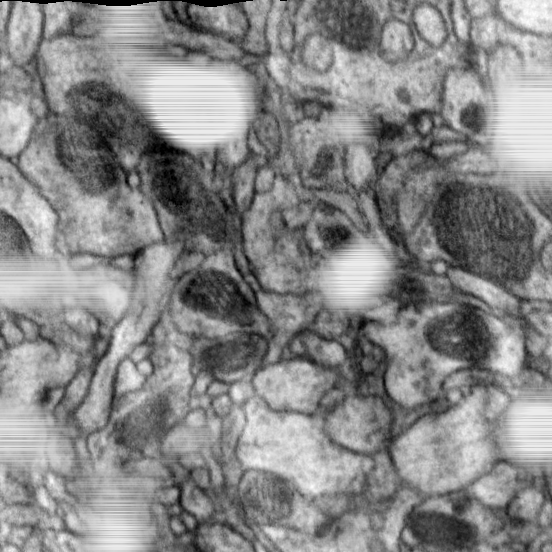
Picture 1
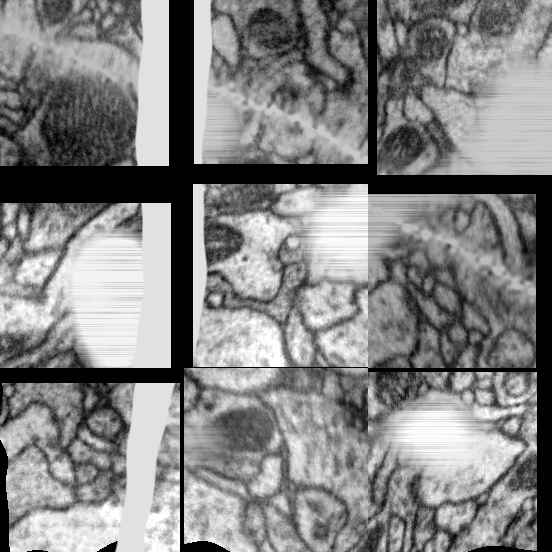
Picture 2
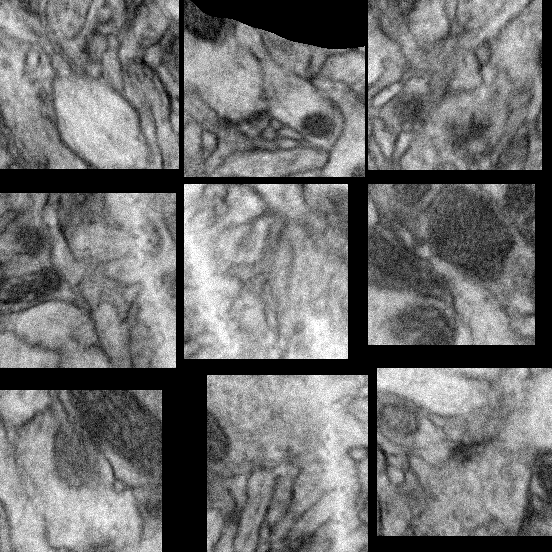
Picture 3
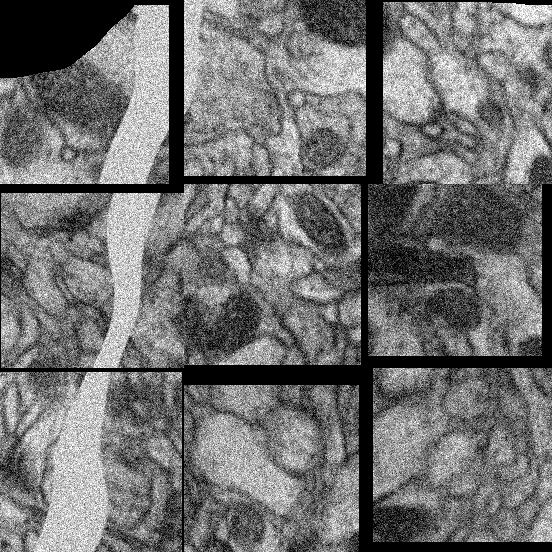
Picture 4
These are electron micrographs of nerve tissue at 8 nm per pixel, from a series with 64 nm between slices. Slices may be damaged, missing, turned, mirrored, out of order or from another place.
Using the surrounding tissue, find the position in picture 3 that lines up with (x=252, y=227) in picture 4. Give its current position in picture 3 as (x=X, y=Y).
(x=74, y=208)

